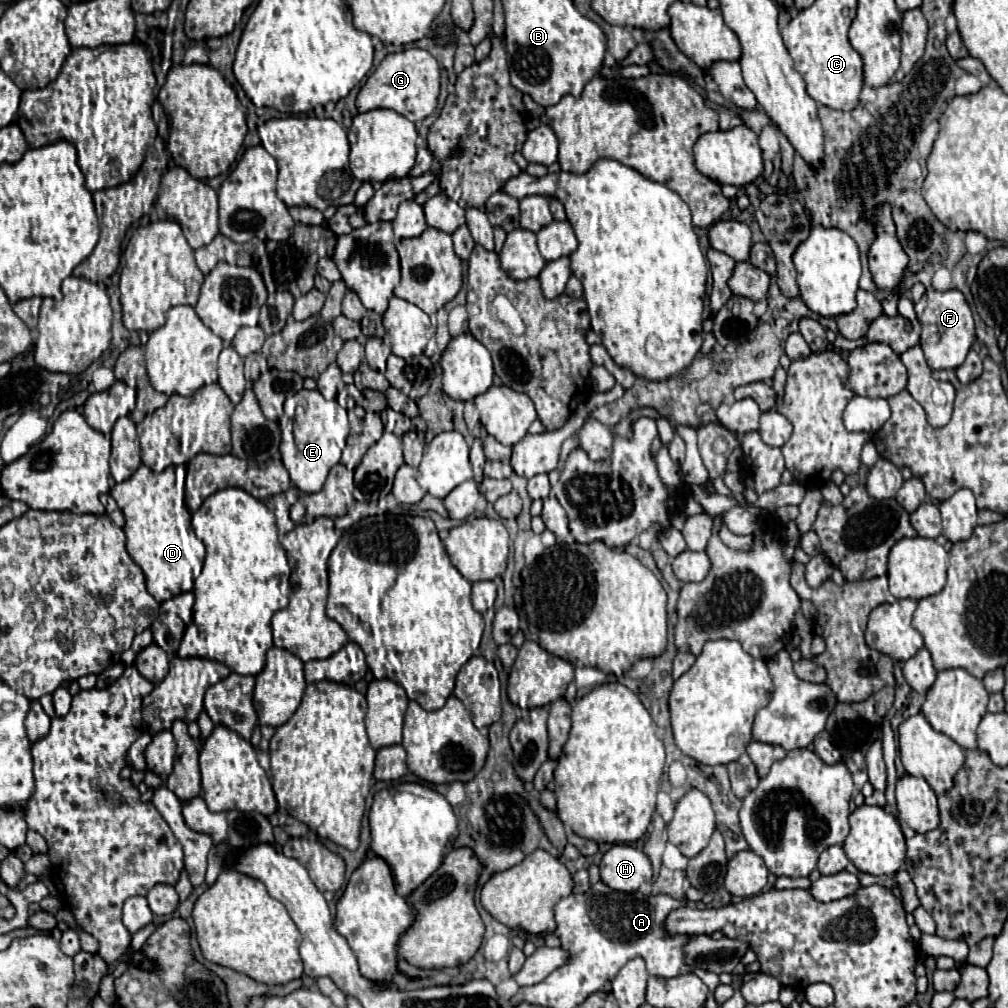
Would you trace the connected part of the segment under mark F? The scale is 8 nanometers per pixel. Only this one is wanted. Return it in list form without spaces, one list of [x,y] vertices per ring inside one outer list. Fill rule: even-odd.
[[[927,290],[915,304],[917,320],[921,324],[921,348],[931,370],[957,370],[975,342],[975,322],[965,296],[959,290]]]

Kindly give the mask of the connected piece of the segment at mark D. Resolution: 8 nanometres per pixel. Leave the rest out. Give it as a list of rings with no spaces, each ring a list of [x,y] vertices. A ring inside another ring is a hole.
[[[185,465],[169,466],[159,474],[147,466],[139,466],[129,480],[113,486],[111,496],[124,514],[127,552],[143,570],[149,594],[157,602],[165,602],[191,592],[195,578],[201,574],[205,546],[195,536],[191,513],[185,506]]]

